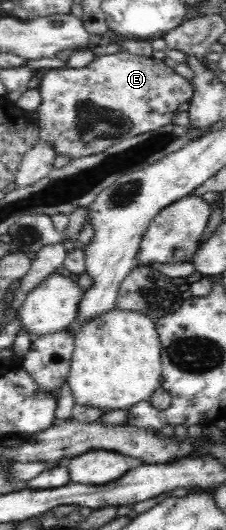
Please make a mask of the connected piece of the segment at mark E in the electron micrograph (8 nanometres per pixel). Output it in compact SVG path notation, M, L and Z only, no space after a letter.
M126 51L94 56L82 69L50 68L40 73L40 80L38 92L42 103L36 109L39 113L36 119L39 139L49 143L57 155L71 160L102 153L123 139L171 124L177 112L187 107L193 98L191 83L174 68L166 66L164 60L140 57Z

